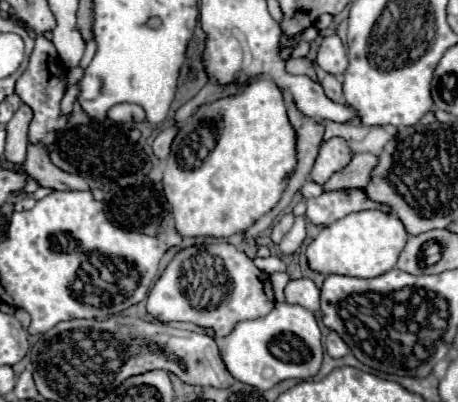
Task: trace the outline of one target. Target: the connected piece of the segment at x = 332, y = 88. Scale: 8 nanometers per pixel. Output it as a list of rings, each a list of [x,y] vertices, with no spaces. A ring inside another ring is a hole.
[[[324,74],[322,80],[320,80],[320,84],[322,84],[322,88],[326,90],[326,96],[328,96],[328,98],[334,98],[336,102],[342,102],[342,100],[344,100],[344,94],[342,94],[342,82],[340,82],[336,76]]]

